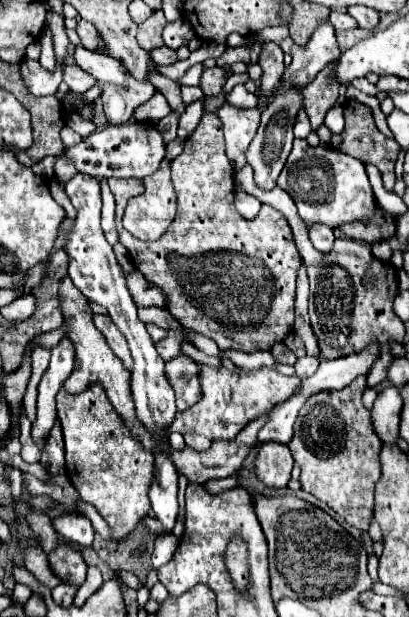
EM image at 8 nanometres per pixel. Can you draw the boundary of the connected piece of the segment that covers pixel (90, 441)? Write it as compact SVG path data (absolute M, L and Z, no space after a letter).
M91 385L91 389L77 395L61 389L57 393L57 409L65 431L66 475L79 497L85 503L91 503L107 521L111 527L111 539L119 543L127 539L127 535L151 511L147 491L151 483L153 455L131 437L131 431L123 425L123 419L115 413L111 401L107 401L101 385Z

